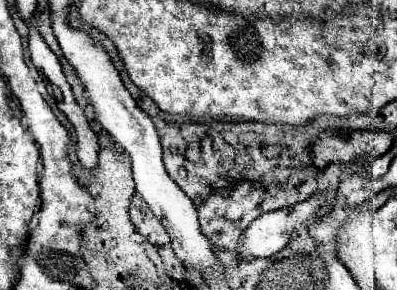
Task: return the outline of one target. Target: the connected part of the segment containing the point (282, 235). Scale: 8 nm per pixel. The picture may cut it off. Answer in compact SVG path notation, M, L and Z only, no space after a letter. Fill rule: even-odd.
M312 195L308 201L296 203L294 207L260 215L244 231L236 259L248 261L248 259L276 255L288 245L294 229L300 223L304 223L308 217L312 217L318 207L320 207L318 195Z

